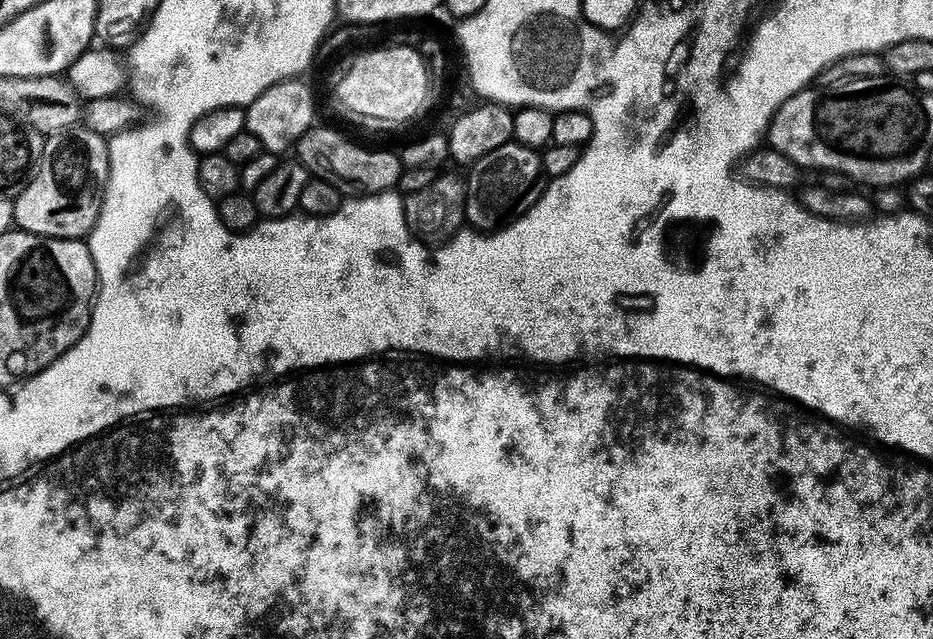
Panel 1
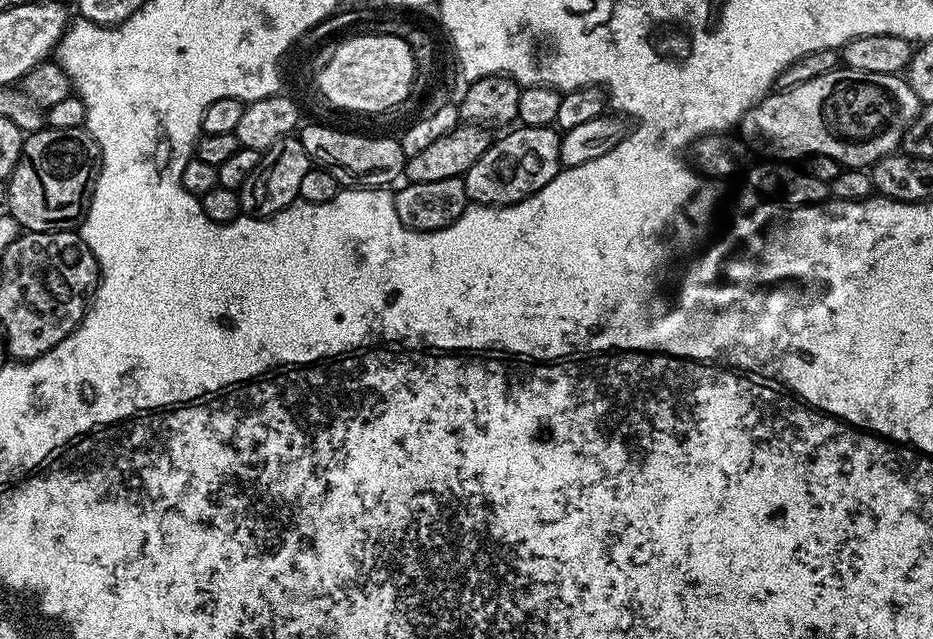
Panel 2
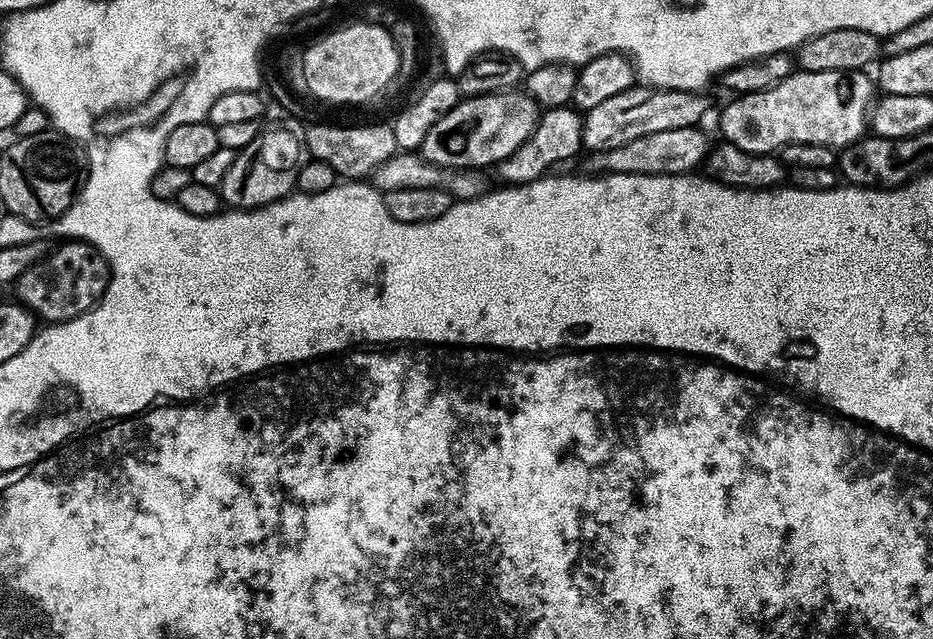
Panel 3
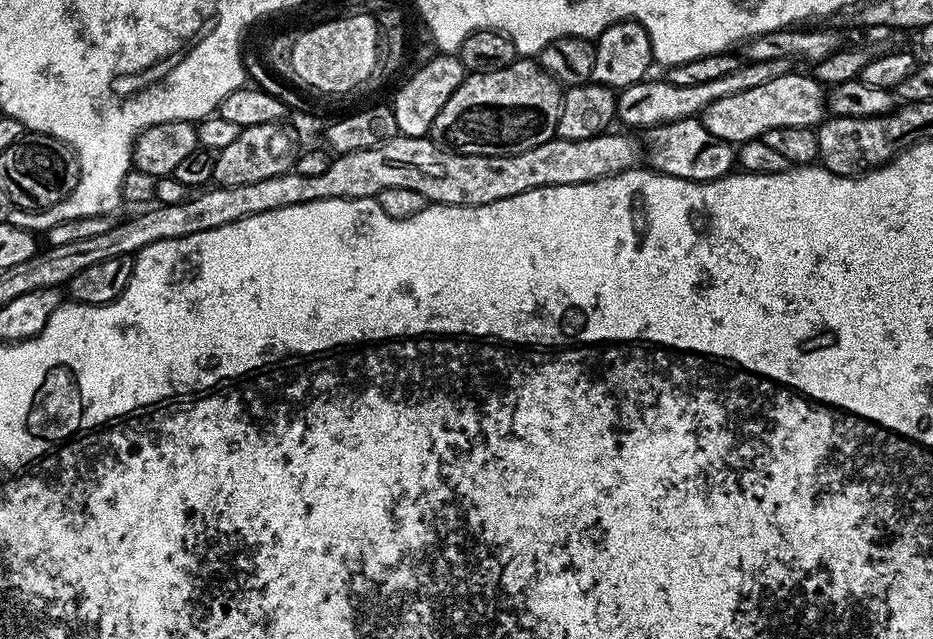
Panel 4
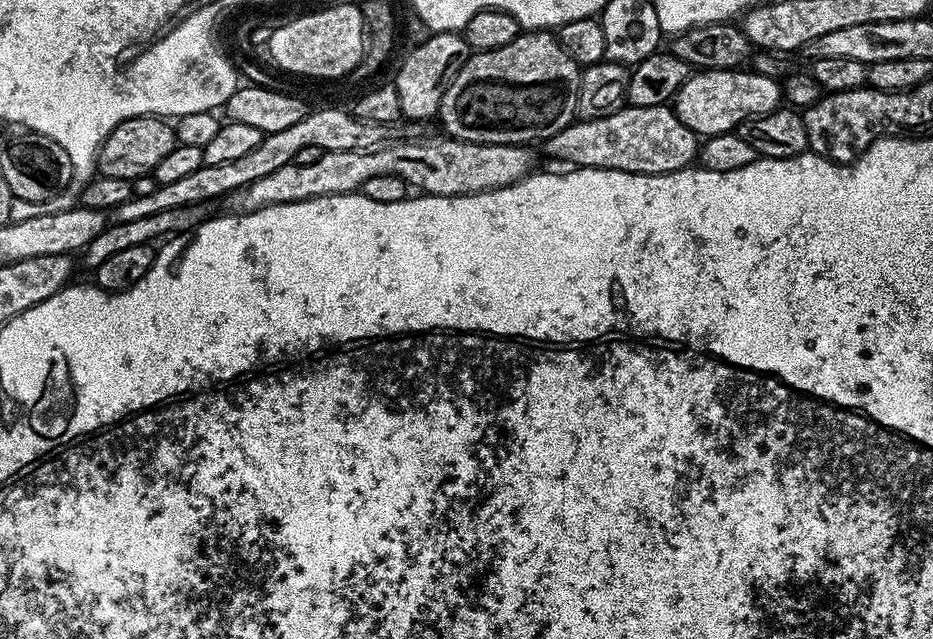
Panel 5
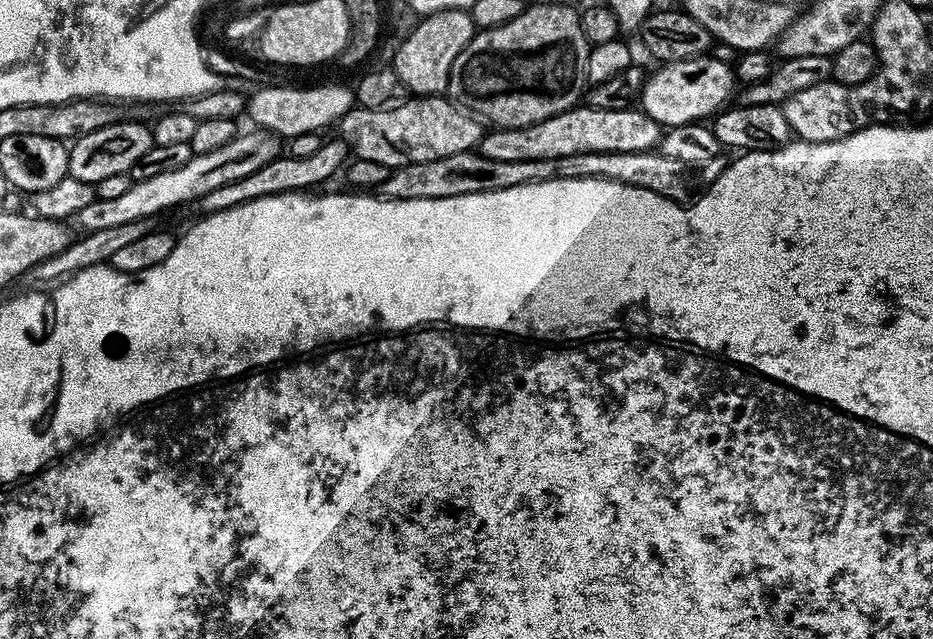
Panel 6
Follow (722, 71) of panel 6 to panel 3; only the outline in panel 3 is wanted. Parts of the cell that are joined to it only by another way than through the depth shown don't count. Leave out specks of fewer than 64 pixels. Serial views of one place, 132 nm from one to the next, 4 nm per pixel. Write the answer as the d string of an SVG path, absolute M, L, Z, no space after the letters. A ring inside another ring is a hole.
M797 70L782 82L778 82L778 86L774 86L770 90L762 90L761 92L746 94L745 96L737 95L735 98L729 99L732 101L730 101L720 112L720 132L724 135L721 137L723 137L727 143L738 146L747 152L770 152L776 154L788 144L817 144L818 146L830 146L837 150L846 148L849 144L853 144L855 140L864 139L866 133L869 131L870 109L874 103L872 88L874 92L873 77L864 70L858 72L802 72Z

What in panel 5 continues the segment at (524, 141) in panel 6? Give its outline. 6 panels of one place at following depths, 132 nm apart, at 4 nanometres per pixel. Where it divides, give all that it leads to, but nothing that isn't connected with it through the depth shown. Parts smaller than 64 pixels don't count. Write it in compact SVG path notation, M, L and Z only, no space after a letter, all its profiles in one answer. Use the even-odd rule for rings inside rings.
M668 104L662 106L625 106L606 118L573 119L558 134L543 141L548 156L565 160L576 168L605 168L632 172L636 176L661 176L677 172L697 163L701 137L686 122L676 117Z

